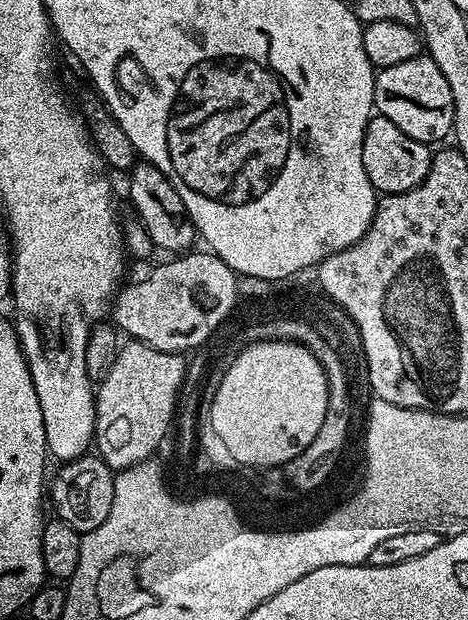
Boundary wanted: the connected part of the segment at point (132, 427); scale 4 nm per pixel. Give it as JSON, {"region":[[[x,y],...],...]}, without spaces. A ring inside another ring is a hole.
{"region":[[[128,341],[117,350],[110,373],[99,380],[96,400],[94,451],[113,472],[151,460],[168,435],[178,411],[186,359],[174,351],[159,351],[145,343]]]}

